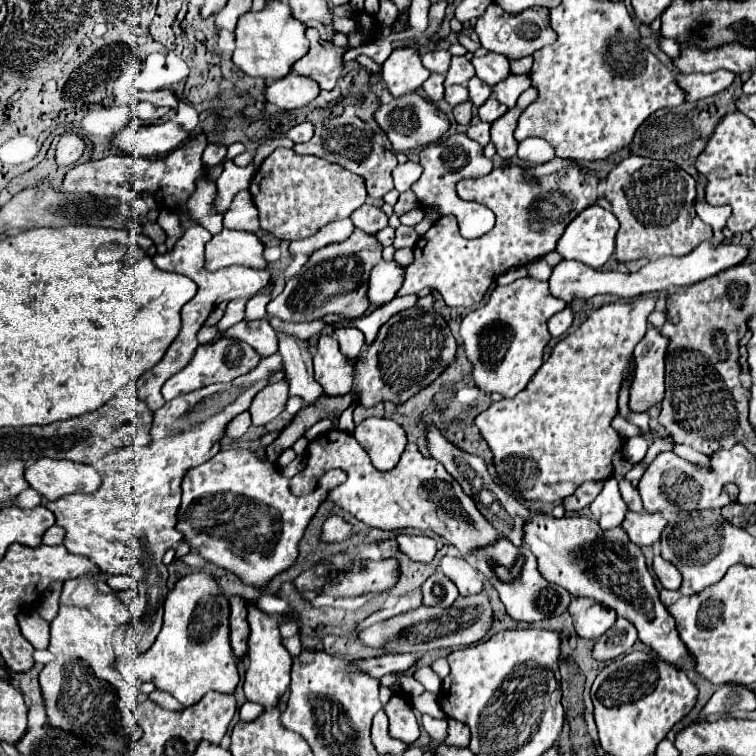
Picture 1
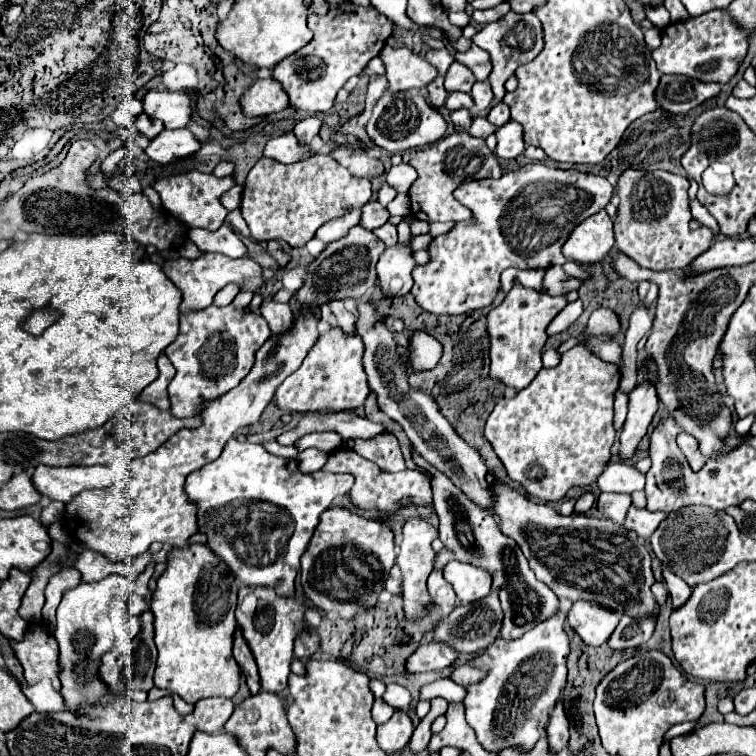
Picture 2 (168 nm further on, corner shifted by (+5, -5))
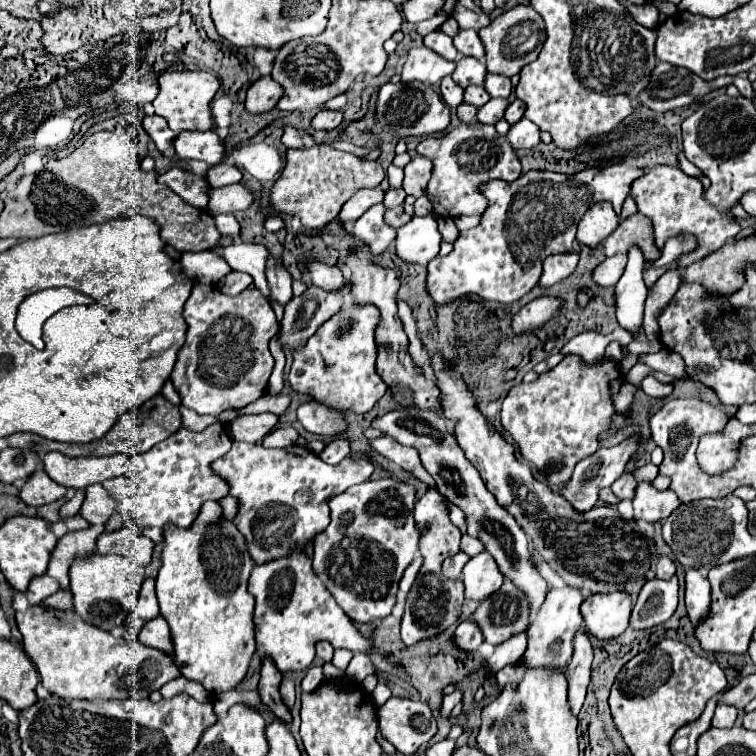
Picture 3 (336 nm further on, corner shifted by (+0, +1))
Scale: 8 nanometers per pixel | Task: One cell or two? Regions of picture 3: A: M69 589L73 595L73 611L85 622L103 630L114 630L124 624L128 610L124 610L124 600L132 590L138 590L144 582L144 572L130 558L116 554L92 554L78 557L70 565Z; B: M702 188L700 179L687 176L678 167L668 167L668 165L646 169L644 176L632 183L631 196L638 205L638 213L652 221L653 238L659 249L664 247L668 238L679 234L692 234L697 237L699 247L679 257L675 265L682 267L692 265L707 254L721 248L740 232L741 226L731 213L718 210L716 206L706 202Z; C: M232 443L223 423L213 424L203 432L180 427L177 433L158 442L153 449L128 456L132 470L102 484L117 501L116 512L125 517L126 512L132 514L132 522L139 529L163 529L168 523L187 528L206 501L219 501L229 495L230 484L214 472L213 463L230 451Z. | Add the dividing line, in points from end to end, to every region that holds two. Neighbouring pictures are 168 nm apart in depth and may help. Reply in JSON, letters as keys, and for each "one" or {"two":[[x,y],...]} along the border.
{"A":"one","B":"one","C":"one"}

